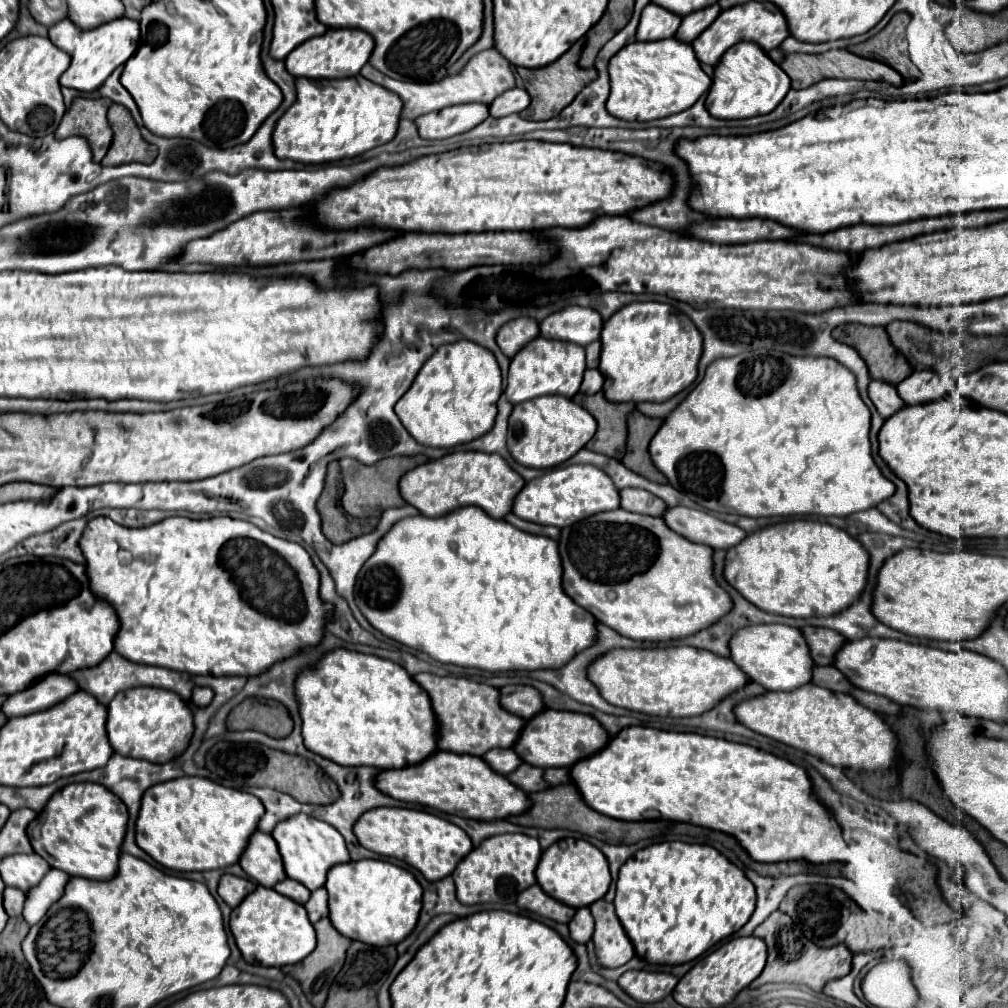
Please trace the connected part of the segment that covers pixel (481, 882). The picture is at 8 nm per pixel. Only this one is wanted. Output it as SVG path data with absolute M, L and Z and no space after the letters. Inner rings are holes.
M498 834L486 838L478 848L474 848L452 872L456 882L456 894L462 904L512 904L518 892L530 888L536 882L534 870L542 856L542 848L536 838L526 834Z

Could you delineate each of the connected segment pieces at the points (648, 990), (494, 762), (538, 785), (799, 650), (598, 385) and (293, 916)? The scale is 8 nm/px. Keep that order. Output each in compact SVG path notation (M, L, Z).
M630 970L620 976L618 984L636 1002L660 1002L674 990L678 978L666 972Z
M498 748L498 750L490 750L486 756L484 756L484 762L492 768L492 770L496 770L498 774L510 774L510 772L514 772L516 768L518 768L518 764L522 764L522 760L520 760L520 756L514 752L514 750L502 750L502 748Z
M522 764L514 774L508 776L516 786L520 786L524 792L532 794L532 792L542 792L546 788L550 788L550 784L544 780L544 770L530 766L530 764Z
M752 624L734 632L728 642L730 660L738 664L746 676L766 690L794 690L812 680L814 662L810 660L810 652L806 640L798 628L786 624Z
M586 370L584 380L580 384L580 392L582 394L596 394L602 390L602 384L604 384L604 376L600 370Z
M258 886L230 916L230 932L248 964L260 966L286 966L304 960L316 948L316 934L302 904L274 892L272 888Z

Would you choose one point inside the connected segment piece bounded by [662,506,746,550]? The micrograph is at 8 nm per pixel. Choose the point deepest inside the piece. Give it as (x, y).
(701, 527)

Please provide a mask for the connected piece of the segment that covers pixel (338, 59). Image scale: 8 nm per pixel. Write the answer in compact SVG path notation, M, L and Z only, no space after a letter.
M328 28L324 36L314 36L286 56L286 70L296 78L350 78L360 72L374 50L374 40L358 28Z

